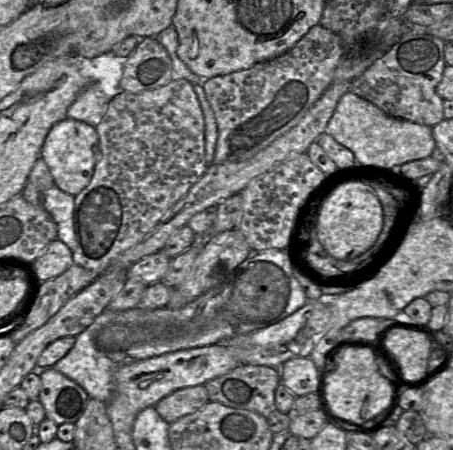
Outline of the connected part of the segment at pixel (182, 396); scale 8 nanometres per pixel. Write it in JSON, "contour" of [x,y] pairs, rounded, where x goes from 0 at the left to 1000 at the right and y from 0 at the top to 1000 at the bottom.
{"contour":[[[450,856],[393,864],[342,898],[342,909],[360,933],[373,942],[422,920],[461,893]]]}

